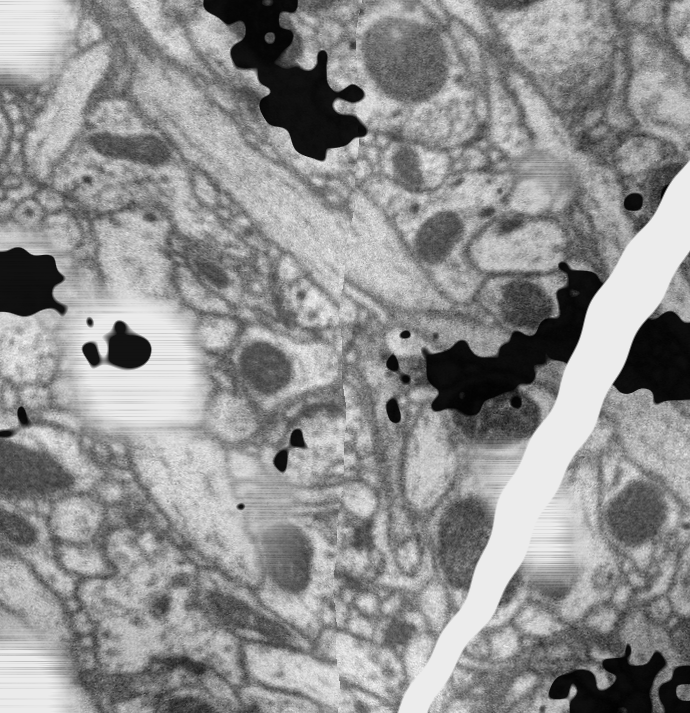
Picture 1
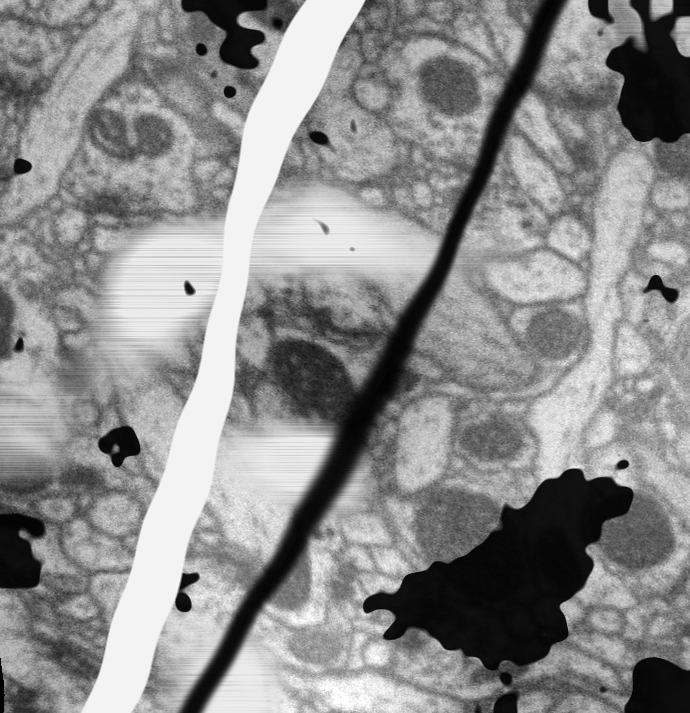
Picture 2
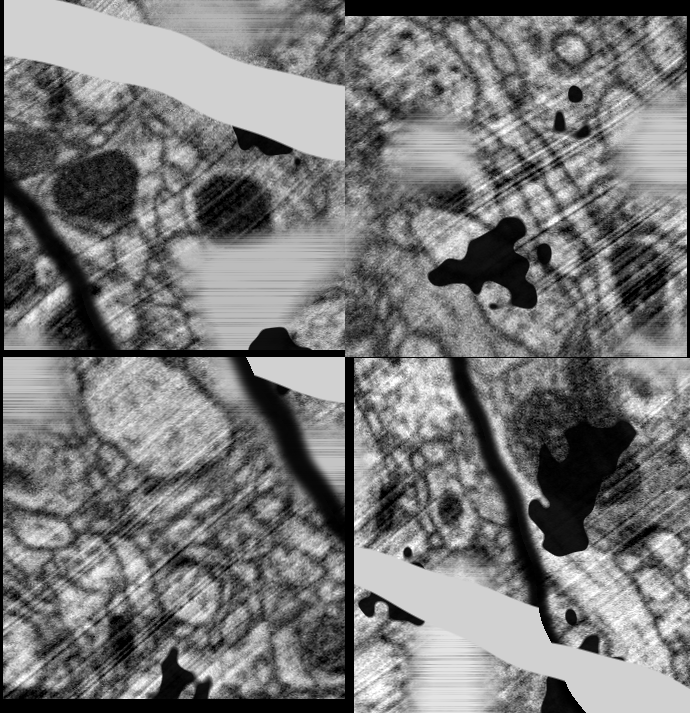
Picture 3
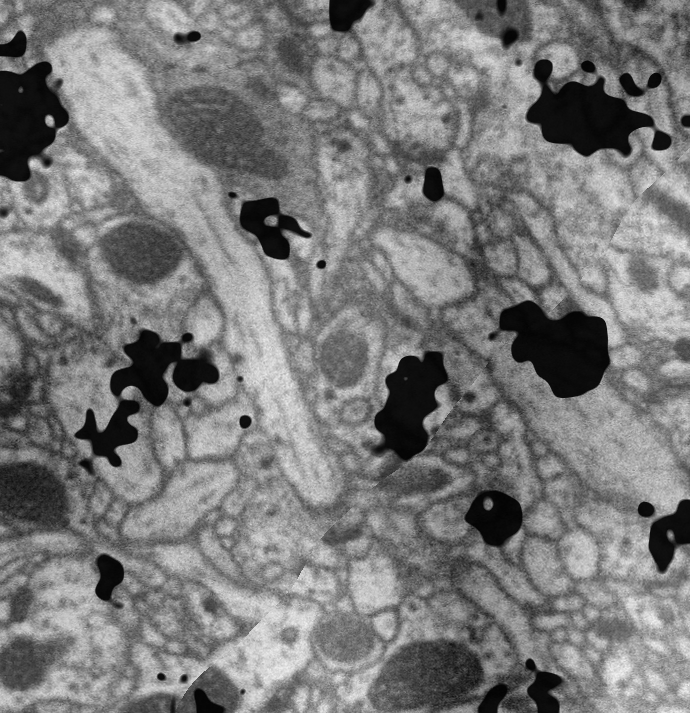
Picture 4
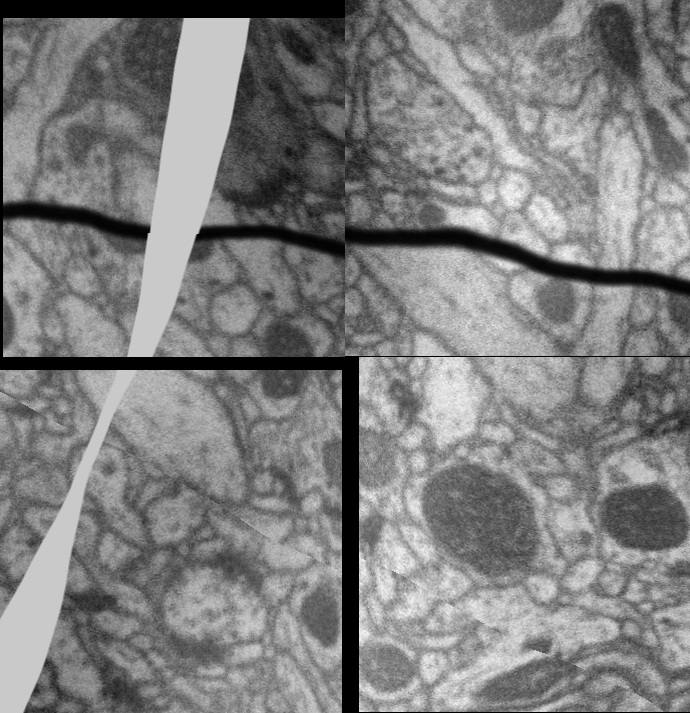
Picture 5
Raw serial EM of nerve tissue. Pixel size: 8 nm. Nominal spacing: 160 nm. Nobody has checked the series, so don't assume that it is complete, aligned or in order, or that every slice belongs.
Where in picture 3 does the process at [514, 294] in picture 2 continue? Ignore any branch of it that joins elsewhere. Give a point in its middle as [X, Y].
[459, 243]

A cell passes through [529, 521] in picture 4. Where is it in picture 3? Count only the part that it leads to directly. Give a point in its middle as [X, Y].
[171, 217]

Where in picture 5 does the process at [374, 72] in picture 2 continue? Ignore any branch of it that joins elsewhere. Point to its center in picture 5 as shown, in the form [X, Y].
[337, 120]

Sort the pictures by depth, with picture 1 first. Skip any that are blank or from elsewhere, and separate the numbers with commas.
1, 2, 5, 3, 4

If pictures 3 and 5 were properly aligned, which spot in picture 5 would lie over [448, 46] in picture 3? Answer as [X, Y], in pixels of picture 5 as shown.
[450, 111]

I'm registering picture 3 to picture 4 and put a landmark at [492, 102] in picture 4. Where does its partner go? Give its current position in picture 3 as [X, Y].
[504, 76]

